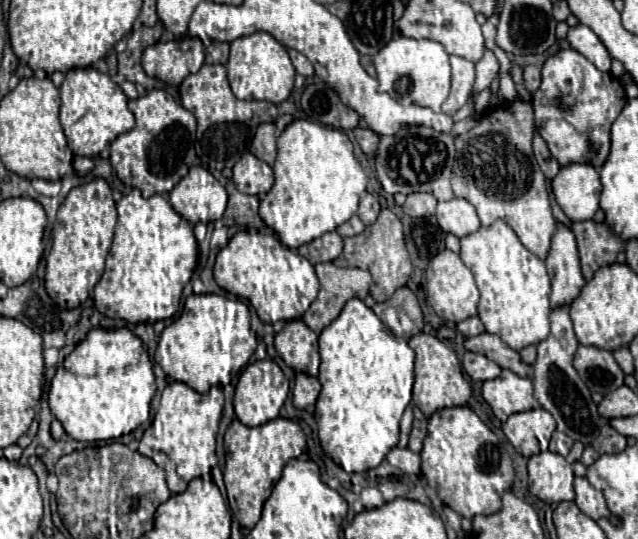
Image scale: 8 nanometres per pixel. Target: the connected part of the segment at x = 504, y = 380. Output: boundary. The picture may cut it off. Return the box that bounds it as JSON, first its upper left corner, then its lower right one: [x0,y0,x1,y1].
[483,370,539,422]

